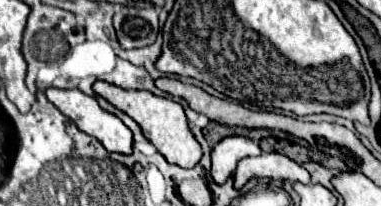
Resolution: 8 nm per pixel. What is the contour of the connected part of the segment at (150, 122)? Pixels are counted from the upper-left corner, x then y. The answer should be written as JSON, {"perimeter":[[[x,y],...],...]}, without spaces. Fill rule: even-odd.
{"perimeter":[[[97,81],[93,85],[93,89],[95,89],[97,95],[105,97],[111,105],[125,111],[131,119],[135,119],[137,125],[141,127],[143,135],[157,147],[157,151],[169,163],[179,165],[179,167],[195,167],[199,163],[199,159],[203,155],[203,149],[189,129],[189,123],[187,123],[187,117],[185,117],[185,111],[183,111],[181,103],[175,103],[173,99],[167,99],[167,97],[157,97],[151,91],[121,89],[121,87],[105,83],[105,81]]]}

